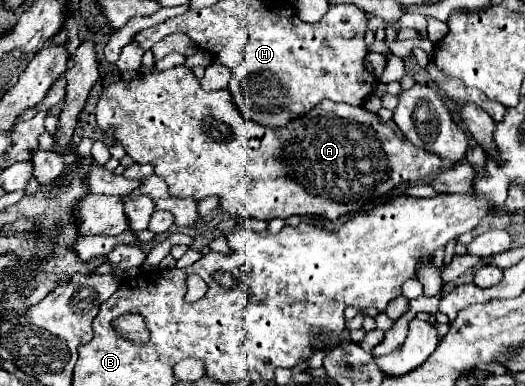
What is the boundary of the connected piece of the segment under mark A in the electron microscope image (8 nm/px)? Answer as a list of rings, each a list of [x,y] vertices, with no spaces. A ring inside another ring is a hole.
[[[186,66],[150,72],[130,82],[110,84],[100,96],[96,122],[100,130],[108,126],[114,128],[116,144],[124,146],[134,162],[152,164],[154,174],[166,180],[172,196],[194,200],[216,196],[224,212],[266,222],[272,218],[288,218],[292,214],[310,214],[334,222],[344,214],[358,214],[380,204],[382,198],[402,184],[434,180],[444,164],[440,156],[410,144],[396,130],[392,120],[384,122],[364,106],[322,100],[316,108],[284,128],[252,124],[236,112],[236,104],[232,104],[228,90],[202,90],[198,78]]]

